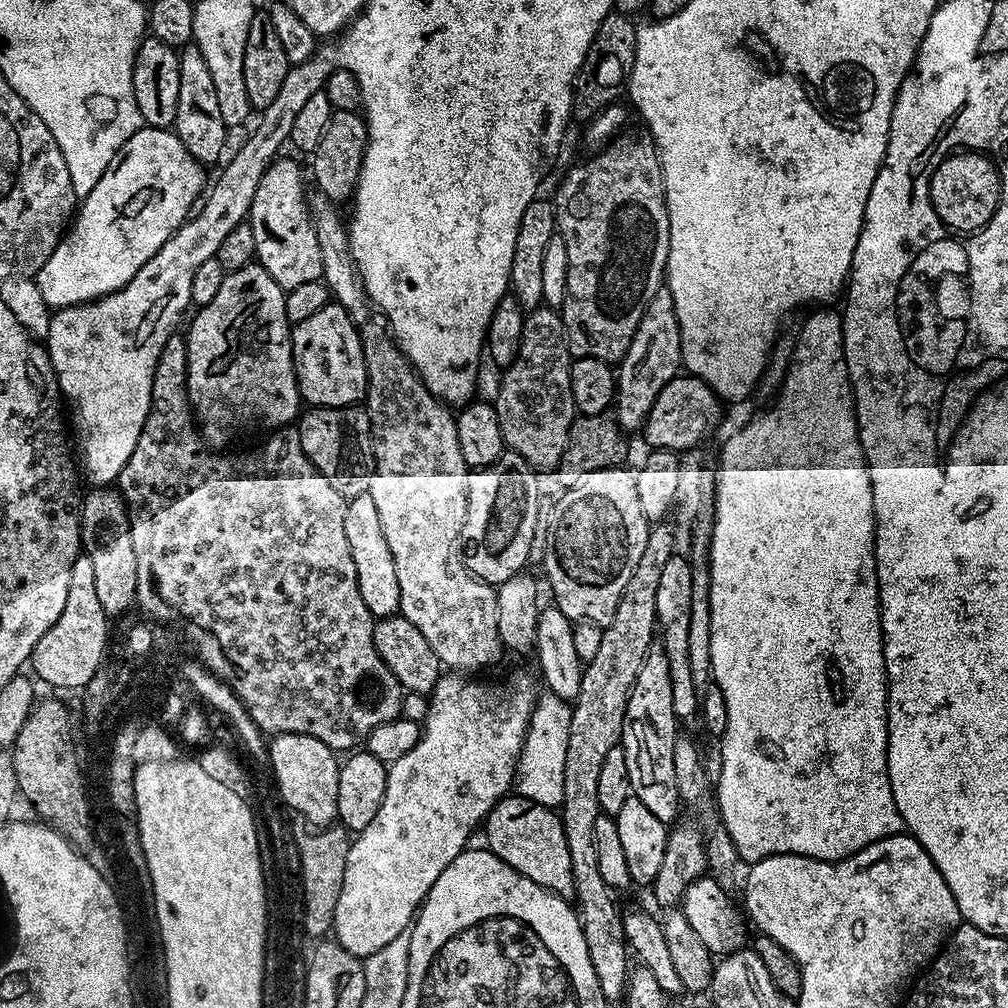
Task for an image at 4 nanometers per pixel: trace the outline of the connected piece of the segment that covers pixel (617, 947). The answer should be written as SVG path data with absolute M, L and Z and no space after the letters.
M668 520L661 521L649 531L646 549L642 552L641 561L638 562L633 577L626 584L626 590L623 591L622 600L618 604L618 610L615 611L613 621L603 629L598 654L583 669L581 689L571 705L570 742L566 746L566 782L564 783L562 819L566 844L570 846L570 860L574 874L574 890L576 891L574 902L578 907L580 925L586 938L586 950L590 962L594 966L598 986L602 990L604 999L612 1006L619 1005L626 992L630 975L630 967L628 968L630 951L623 934L622 909L620 910L619 906L616 905L615 898L612 897L615 896L613 889L608 888L606 882L602 882L602 873L598 871L598 857L594 846L594 822L598 822L598 818L602 815L598 806L598 777L601 774L602 766L606 763L606 754L610 754L610 750L614 750L621 743L624 735L624 719L626 718L628 699L634 690L638 670L642 670L642 662L648 651L654 646L652 635L655 637L658 632L657 594L659 579L662 578L663 567L676 552L676 548L674 548L676 530L669 522Z

